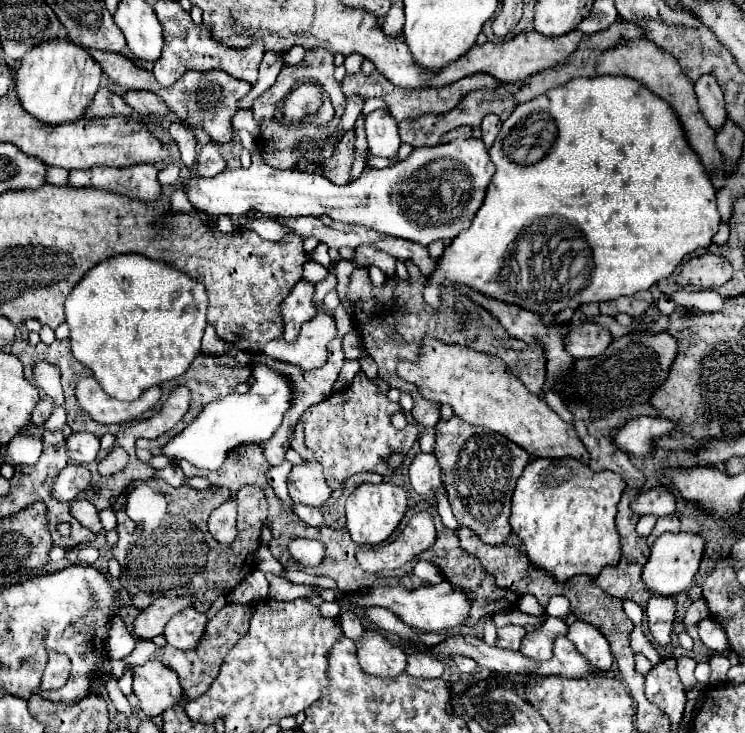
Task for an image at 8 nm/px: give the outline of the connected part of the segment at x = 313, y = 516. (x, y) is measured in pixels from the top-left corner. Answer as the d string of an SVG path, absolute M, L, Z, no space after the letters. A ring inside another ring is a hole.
M295 504L293 506L293 512L309 526L323 526L323 514L319 508L313 508L313 506L305 506L305 504Z

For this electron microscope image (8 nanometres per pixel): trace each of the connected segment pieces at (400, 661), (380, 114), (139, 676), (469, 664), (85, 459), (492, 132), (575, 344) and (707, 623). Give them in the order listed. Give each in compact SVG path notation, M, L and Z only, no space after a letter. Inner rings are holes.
M367 630L367 634L359 642L355 642L355 646L363 672L383 680L403 674L407 664L403 646L383 638L375 630Z
M375 110L367 114L365 130L367 130L369 152L373 156L383 156L383 158L397 156L401 140L397 132L397 122L387 110Z
M159 660L133 666L133 692L141 700L141 710L147 716L163 714L183 696L179 678Z
M451 656L451 660L455 662L457 670L463 672L463 674L473 674L475 668L477 668L477 664L471 658L465 658L465 656Z
M89 432L71 434L67 438L67 456L75 464L89 464L97 458L99 452L99 438L91 436Z
M487 114L483 118L483 142L485 142L487 148L491 148L495 136L499 132L499 128L501 128L501 120L495 114Z
M587 322L569 330L569 334L565 336L565 350L573 358L591 358L599 356L599 352L605 352L611 340L613 336L607 330L601 330L597 334L597 324Z
M705 618L705 620L701 620L701 622L697 624L697 628L699 628L699 638L701 638L701 642L703 642L709 650L713 650L713 652L723 652L723 650L729 648L727 636L725 636L723 628L721 628L719 624L715 624L715 620Z

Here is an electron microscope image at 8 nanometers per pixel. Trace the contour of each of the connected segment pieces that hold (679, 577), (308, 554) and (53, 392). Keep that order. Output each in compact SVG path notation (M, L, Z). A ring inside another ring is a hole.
M687 532L663 534L651 546L651 556L643 566L641 580L645 588L651 590L655 596L677 596L679 592L691 586L691 580L699 568L701 556L703 556L703 538L699 538L697 534L687 534Z
M295 538L289 542L289 554L295 562L299 562L301 568L305 566L319 566L325 558L325 548L319 544L319 540L311 538Z
M41 362L35 366L35 380L39 384L39 388L51 396L53 400L63 400L63 390L61 390L61 374L57 368L53 368L47 362Z

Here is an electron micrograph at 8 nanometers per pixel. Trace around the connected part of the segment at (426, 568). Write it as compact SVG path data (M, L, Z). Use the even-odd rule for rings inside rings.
M417 560L413 574L421 578L425 584L439 584L445 580L445 576L431 562L423 562L423 560Z

